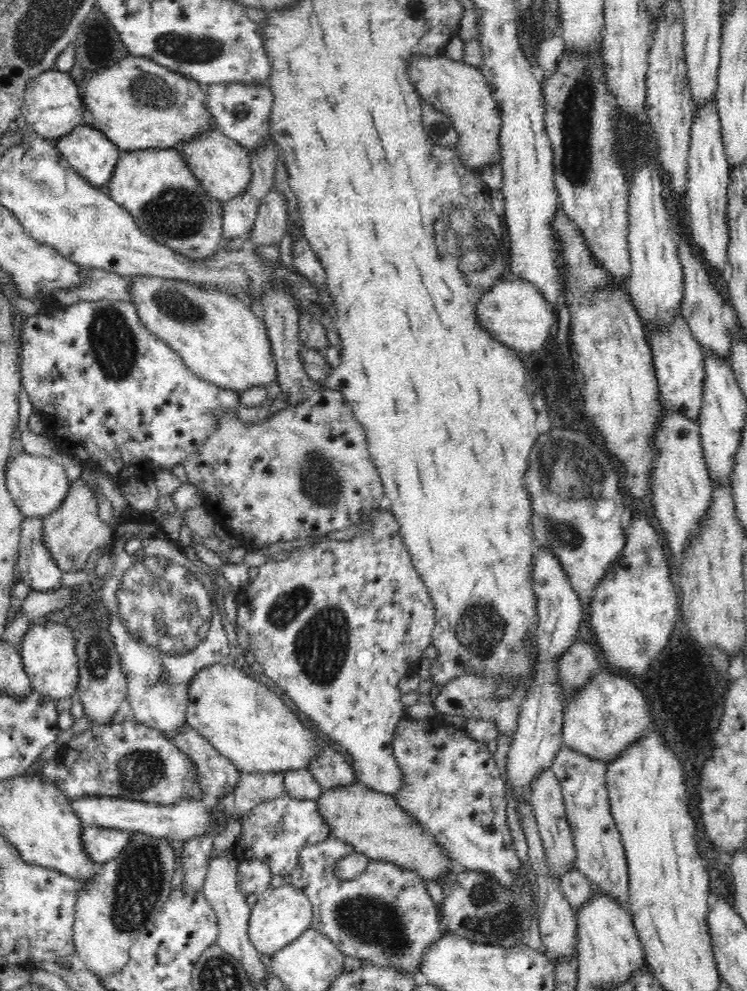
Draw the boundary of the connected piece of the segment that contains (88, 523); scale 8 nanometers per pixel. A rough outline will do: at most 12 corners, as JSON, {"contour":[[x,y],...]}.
{"contour":[[71,482],[43,520],[48,552],[62,572],[84,570],[90,552],[112,545],[96,491]]}

